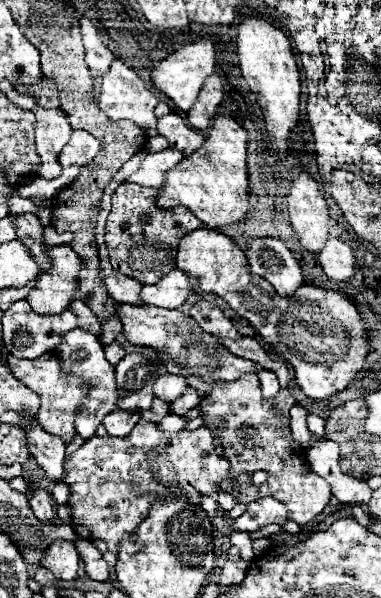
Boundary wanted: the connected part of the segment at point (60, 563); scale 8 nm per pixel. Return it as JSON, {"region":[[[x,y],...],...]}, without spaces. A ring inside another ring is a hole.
{"region":[[[58,540],[48,548],[48,552],[42,558],[42,566],[46,566],[58,580],[72,582],[78,578],[78,552],[72,542]]]}

